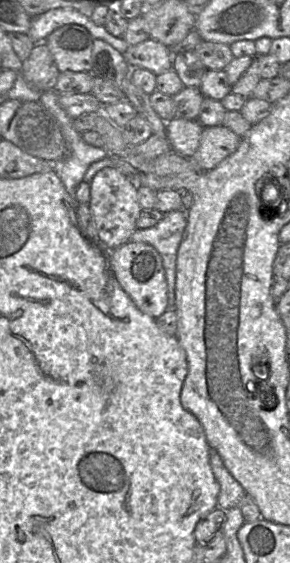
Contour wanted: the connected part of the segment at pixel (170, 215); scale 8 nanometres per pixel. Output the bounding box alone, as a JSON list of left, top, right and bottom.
[130,210,187,307]

